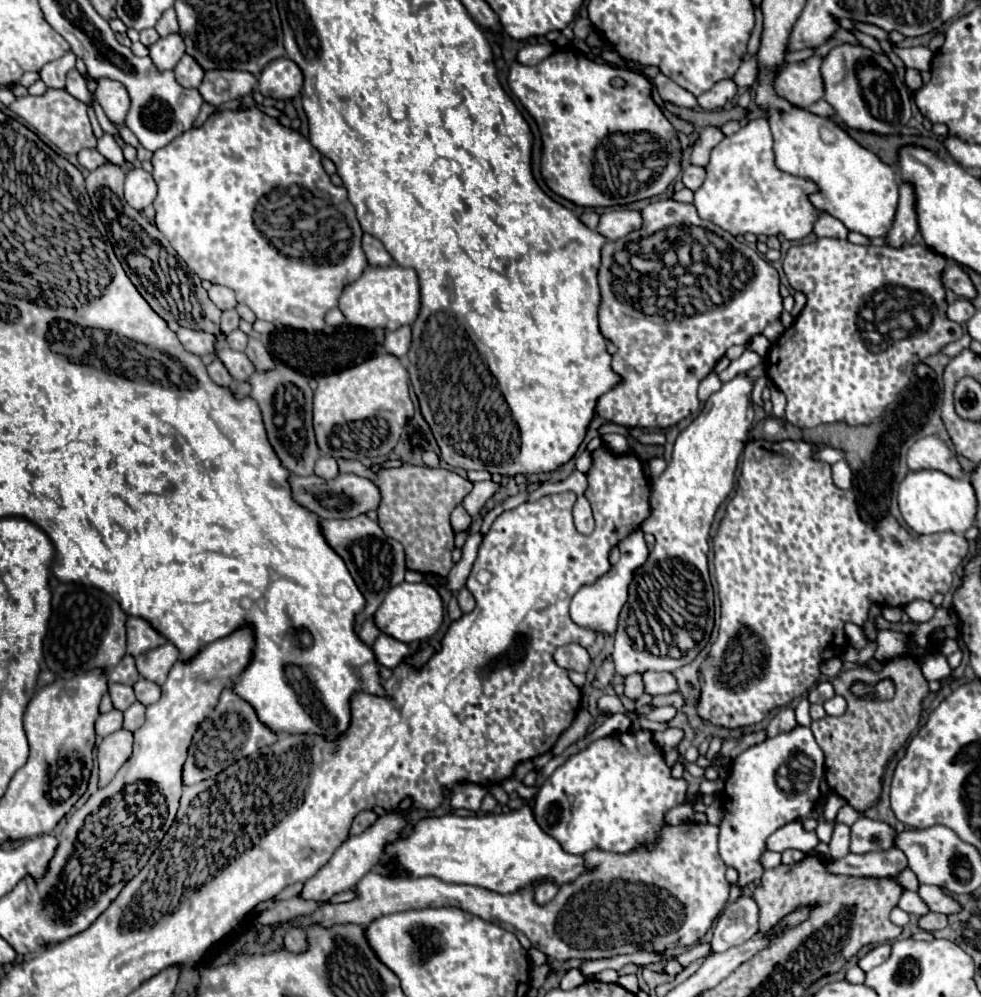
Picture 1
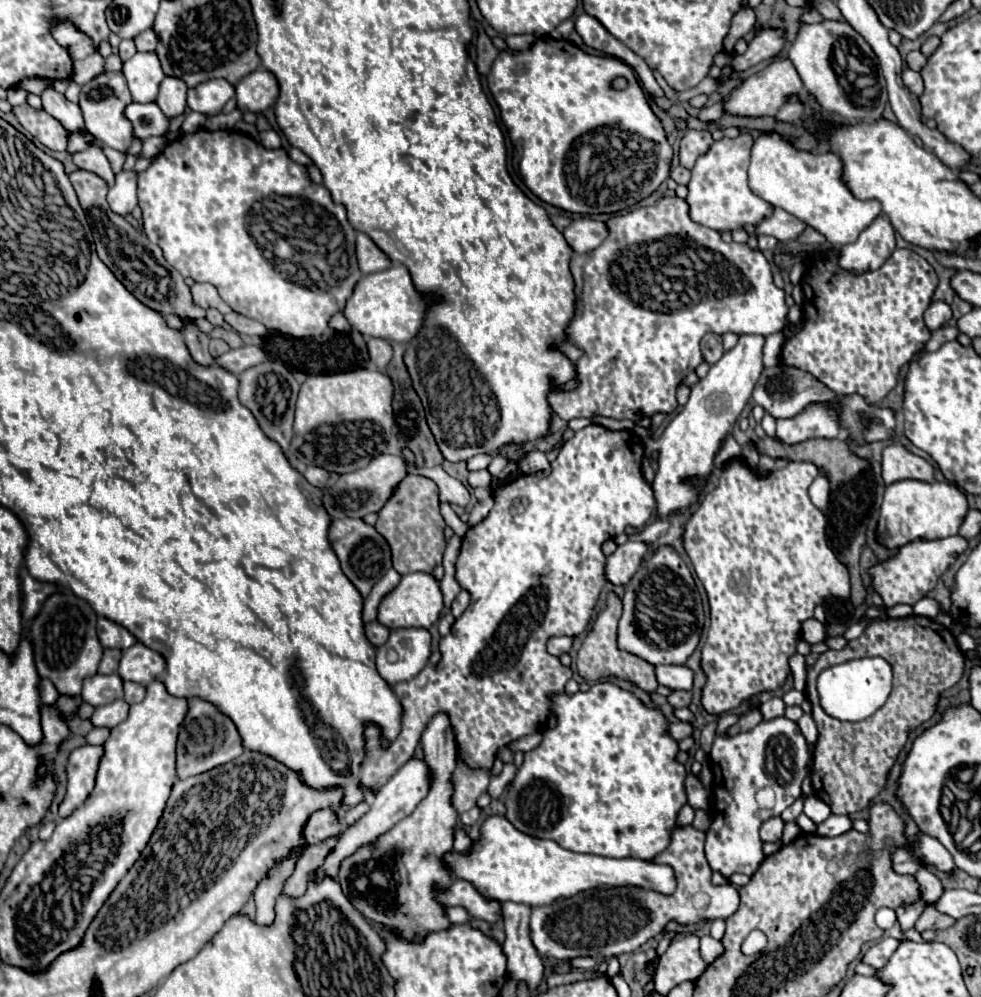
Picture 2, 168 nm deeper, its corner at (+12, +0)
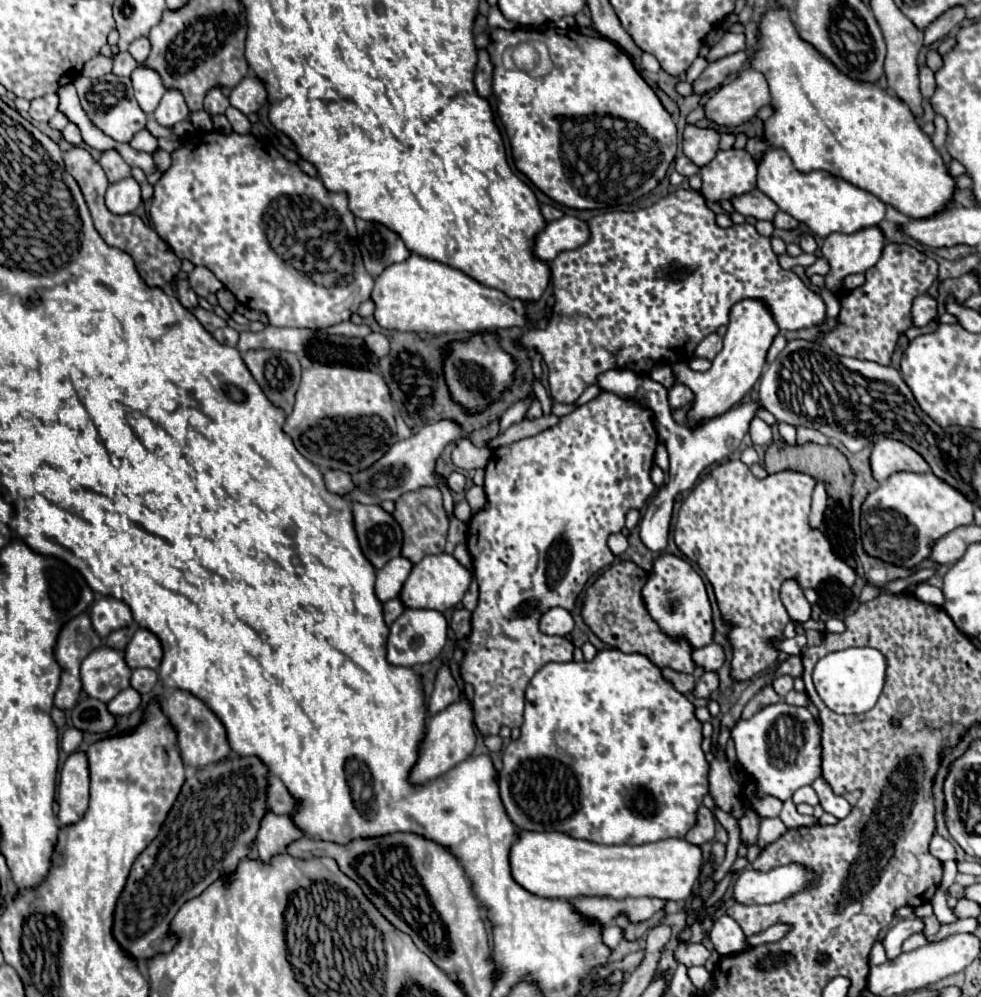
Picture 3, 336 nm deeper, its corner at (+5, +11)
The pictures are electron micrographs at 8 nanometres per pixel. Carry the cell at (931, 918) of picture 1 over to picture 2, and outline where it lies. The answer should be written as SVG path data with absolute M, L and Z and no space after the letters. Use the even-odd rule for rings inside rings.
M927 906L923 910L923 914L919 916L919 920L915 924L915 930L919 930L919 932L923 932L923 930L939 930L939 928L949 928L951 924L955 924L955 920L951 916L937 912L933 906Z

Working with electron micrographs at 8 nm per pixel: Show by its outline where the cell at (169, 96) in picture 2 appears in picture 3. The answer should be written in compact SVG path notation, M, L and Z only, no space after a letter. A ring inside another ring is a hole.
M176 89L166 91L160 105L158 105L158 109L154 111L154 119L162 127L172 127L178 121L188 119L188 115L190 115L190 111L188 111L188 107L184 103L184 97Z

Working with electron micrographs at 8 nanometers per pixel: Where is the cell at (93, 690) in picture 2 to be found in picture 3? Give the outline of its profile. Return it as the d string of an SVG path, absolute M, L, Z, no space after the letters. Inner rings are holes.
M100 645L82 661L82 689L98 699L98 701L112 701L122 689L130 687L130 669L124 661L124 653L120 649L108 649Z

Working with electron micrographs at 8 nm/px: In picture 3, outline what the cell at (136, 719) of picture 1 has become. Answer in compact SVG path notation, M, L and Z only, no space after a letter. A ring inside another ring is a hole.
M74 727L64 731L64 735L62 735L62 749L64 749L64 753L68 753L68 755L74 753L80 743L82 743L82 731L78 731Z

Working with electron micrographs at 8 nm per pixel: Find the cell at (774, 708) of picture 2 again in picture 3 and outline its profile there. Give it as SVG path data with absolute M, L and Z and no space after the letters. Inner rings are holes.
M782 675L782 677L776 677L776 679L772 681L774 691L776 691L780 697L784 697L784 695L792 689L792 683L794 683L794 679L792 679L790 675Z

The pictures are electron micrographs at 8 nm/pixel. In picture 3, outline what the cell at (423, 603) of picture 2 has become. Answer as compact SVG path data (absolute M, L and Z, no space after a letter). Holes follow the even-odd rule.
M438 553L438 555L426 555L420 563L414 565L410 577L406 579L400 599L406 607L412 609L436 609L436 611L446 611L456 607L464 593L468 591L472 581L472 571L464 567L454 555L448 553Z

